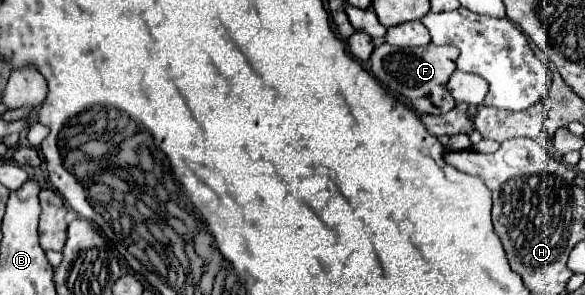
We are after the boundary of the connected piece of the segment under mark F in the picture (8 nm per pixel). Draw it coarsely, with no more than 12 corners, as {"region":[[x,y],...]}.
{"region":[[383,43],[371,73],[419,115],[455,107],[459,49]]}

